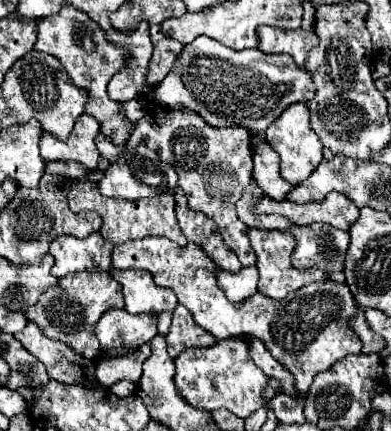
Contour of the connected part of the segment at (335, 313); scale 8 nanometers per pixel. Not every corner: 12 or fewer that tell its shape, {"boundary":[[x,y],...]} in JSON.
{"boundary":[[163,236],[113,248],[149,270],[217,340],[251,334],[309,390],[361,354],[343,282],[235,306],[197,244]]}

